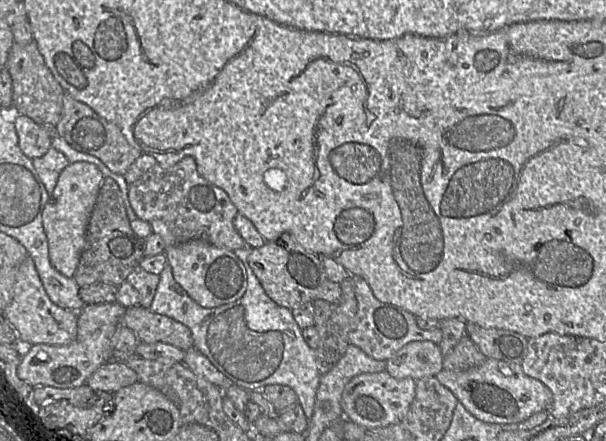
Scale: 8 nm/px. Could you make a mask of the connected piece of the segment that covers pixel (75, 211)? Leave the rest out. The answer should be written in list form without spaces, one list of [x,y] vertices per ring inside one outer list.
[[[89,162],[70,163],[60,173],[42,212],[42,224],[48,240],[49,259],[62,275],[73,277],[85,246],[86,230],[101,183],[101,171]]]

